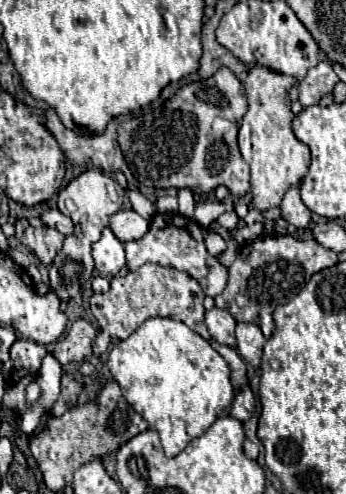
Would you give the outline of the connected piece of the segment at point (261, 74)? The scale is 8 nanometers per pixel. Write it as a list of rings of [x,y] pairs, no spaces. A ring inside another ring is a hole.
[[[254,65],[246,79],[244,91],[248,97],[248,111],[242,117],[238,145],[244,161],[250,165],[250,183],[252,183],[252,207],[254,209],[270,209],[278,207],[286,189],[300,183],[300,179],[308,173],[310,167],[310,149],[300,143],[292,133],[294,113],[290,111],[288,91],[294,85],[294,77],[280,75],[276,71],[268,71],[268,67]]]

